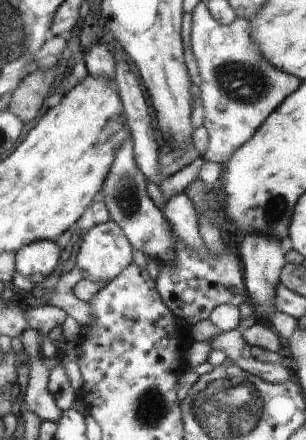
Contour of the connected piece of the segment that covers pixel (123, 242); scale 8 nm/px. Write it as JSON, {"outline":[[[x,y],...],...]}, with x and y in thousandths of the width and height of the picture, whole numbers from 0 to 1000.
{"outline":[[[363,498],[314,509],[278,534],[248,584],[252,607],[288,639],[356,641],[431,598],[431,555]]]}

